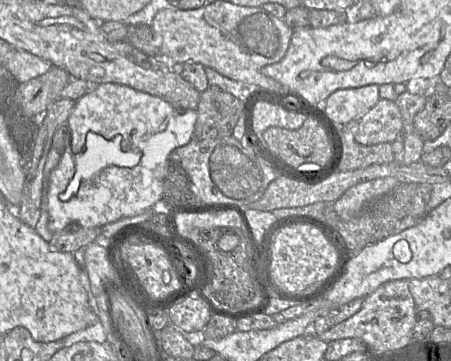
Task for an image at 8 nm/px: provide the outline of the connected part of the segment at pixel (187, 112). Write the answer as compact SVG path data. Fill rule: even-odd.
M102 83L95 89L90 89L84 96L77 100L67 124L71 130L71 144L66 146L57 167L53 170L49 180L48 203L49 213L48 228L52 233L69 231L72 226L82 228L103 227L125 217L133 217L151 209L163 198L164 180L168 171L168 156L176 148L187 145L194 137L195 124L198 118L196 109L177 109L167 101L149 93L135 90L129 86L117 83Z

